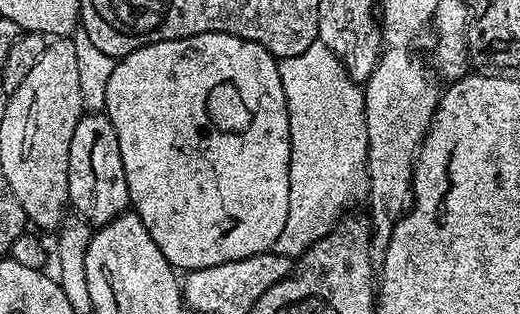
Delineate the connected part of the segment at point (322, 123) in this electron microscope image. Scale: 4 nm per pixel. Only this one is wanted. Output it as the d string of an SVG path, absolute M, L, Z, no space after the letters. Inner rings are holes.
M320 40L300 51L300 55L281 58L278 70L288 107L290 170L288 219L273 252L297 259L312 243L331 233L349 210L346 208L367 192L366 95L363 86L350 78L338 56Z

